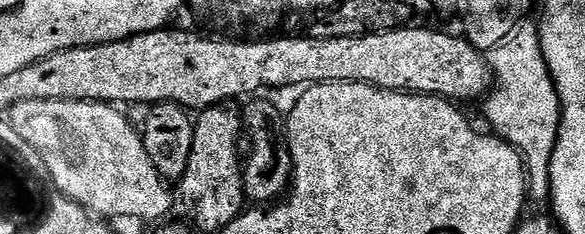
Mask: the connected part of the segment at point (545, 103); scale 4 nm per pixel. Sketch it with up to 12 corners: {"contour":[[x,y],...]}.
{"contour":[[539,27],[486,50],[487,121],[523,156],[530,200],[551,195],[559,96]]}

